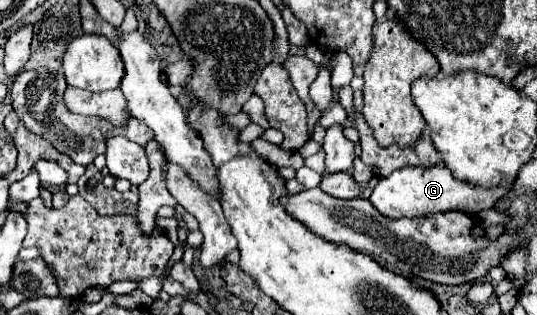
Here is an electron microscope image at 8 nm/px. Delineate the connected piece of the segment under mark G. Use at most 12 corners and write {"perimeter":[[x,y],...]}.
{"perimeter":[[444,165],[398,169],[372,189],[388,219],[490,209],[508,193],[474,191]]}

